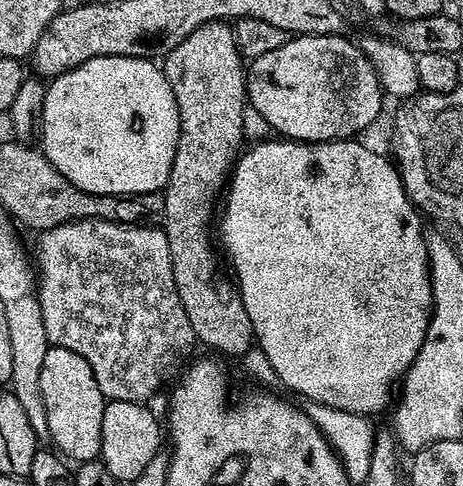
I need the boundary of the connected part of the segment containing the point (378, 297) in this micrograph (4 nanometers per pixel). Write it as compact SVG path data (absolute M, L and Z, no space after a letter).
M283 137L253 142L237 158L230 172L226 194L222 199L224 216L218 219L218 239L224 242L223 254L226 259L228 254L232 262L231 274L252 322L252 334L258 351L260 347L263 358L272 367L273 376L281 379L290 390L305 395L305 400L342 409L346 413L375 417L379 411L387 409L388 402L390 407L394 399L392 386L395 383L397 386L403 380L414 357L418 357L418 349L422 349L432 316L432 286L428 276L428 246L424 240L426 228L420 224L421 212L406 193L395 162L389 156L387 159L356 142L360 141L350 138L333 139L330 143L297 143Z

